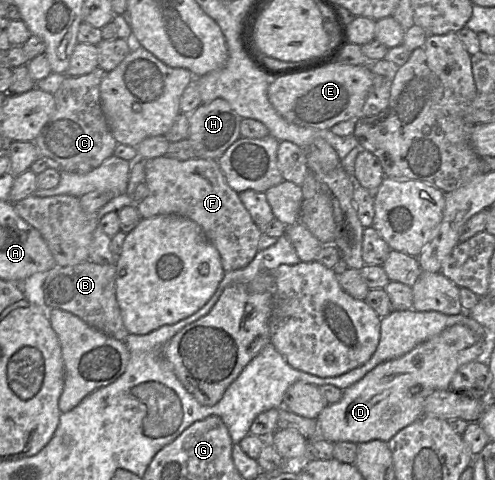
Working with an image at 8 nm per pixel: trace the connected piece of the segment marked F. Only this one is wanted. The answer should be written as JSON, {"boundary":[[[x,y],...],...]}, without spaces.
{"boundary":[[[165,155],[147,159],[145,183],[147,197],[134,204],[141,218],[177,215],[195,222],[219,252],[225,272],[242,269],[254,259],[262,232],[242,204],[239,193],[228,185],[217,160],[178,160]]]}

